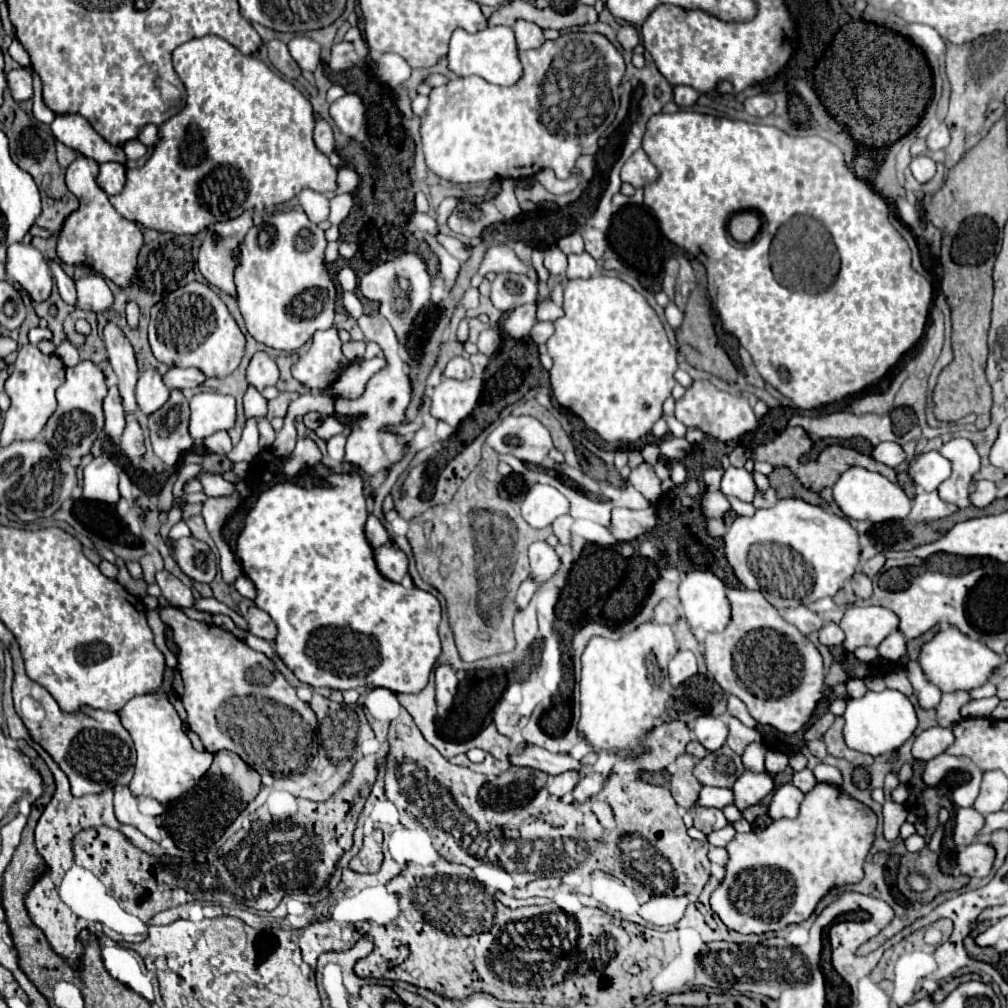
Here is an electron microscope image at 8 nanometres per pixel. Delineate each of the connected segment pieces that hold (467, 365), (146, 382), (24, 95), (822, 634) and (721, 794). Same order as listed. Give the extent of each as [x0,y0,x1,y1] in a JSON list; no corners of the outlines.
[[445,356,473,380],[137,368,169,414],[7,68,33,102],[819,622,843,646],[697,786,733,808]]

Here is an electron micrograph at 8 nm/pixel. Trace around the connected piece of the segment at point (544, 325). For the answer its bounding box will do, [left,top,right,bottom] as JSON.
[531,322,553,344]

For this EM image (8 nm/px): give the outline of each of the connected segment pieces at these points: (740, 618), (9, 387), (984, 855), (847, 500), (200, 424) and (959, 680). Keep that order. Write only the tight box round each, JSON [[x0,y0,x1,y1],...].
[[705,588,825,735],[1,344,65,446],[957,842,995,878],[833,466,911,533],[189,392,235,442],[919,626,1003,692]]

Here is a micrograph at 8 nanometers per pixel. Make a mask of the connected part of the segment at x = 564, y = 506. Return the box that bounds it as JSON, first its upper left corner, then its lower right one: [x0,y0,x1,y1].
[521,484,569,528]

